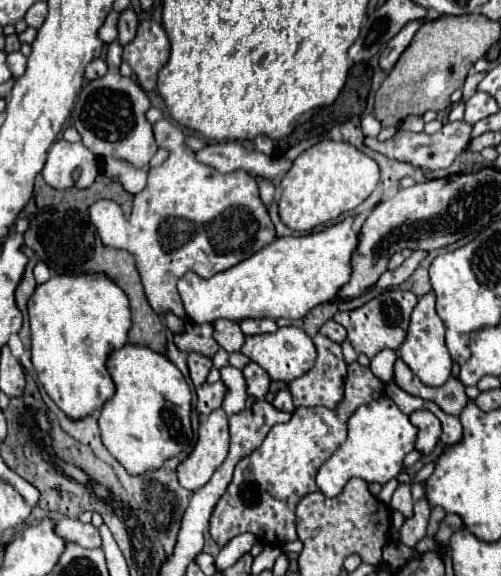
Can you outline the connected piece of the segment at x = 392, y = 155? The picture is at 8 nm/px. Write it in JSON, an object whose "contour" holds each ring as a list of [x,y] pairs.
{"contour":[[[451,121],[445,123],[435,135],[427,135],[427,133],[411,133],[411,131],[397,131],[391,139],[379,143],[375,139],[369,139],[367,145],[383,155],[387,155],[389,159],[399,159],[399,161],[409,161],[421,169],[447,169],[449,163],[453,163],[453,159],[463,151],[465,141],[469,141],[471,137],[471,125],[467,125],[465,121]]]}

